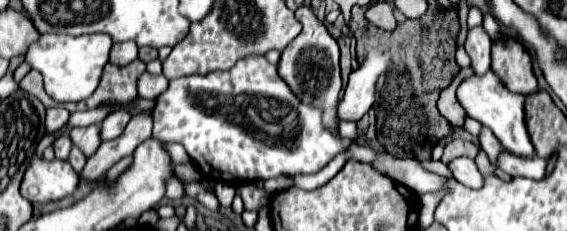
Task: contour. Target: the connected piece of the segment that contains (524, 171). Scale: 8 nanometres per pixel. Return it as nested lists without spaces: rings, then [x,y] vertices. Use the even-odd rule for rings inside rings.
[[[501,151],[497,157],[497,169],[511,177],[529,177],[543,179],[545,177],[545,159],[541,157],[521,157],[509,151]]]

